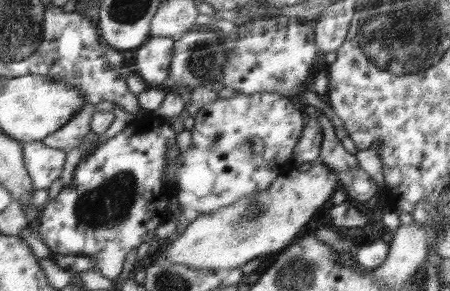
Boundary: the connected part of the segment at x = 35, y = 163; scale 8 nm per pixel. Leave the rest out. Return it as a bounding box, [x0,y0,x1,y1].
[23,141,66,189]

